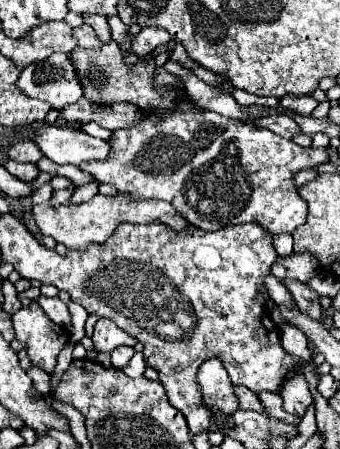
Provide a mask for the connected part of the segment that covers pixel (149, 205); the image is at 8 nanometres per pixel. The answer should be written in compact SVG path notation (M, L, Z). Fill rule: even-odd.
M121 192L115 196L97 194L89 202L83 202L83 204L71 204L71 202L65 202L61 206L51 206L51 202L37 204L33 206L33 216L43 234L55 238L55 242L67 246L69 250L85 250L91 244L103 244L121 222L147 224L153 220L161 220L169 228L175 228L175 230L183 230L189 224L187 220L183 220L183 216L175 212L175 208L171 208L171 204L163 200L133 200L131 196L121 194Z

